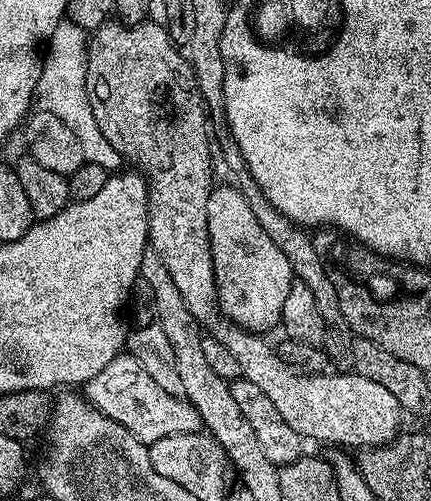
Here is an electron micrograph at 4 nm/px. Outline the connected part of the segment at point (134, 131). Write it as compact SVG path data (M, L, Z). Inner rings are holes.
M121 22L104 23L100 27L93 29L86 46L86 97L92 106L92 115L95 116L96 123L100 126L100 134L104 134L104 138L108 138L108 142L112 145L112 150L119 152L123 161L130 163L131 160L134 163L131 165L146 177L146 186L150 190L150 197L148 198L148 212L150 214L149 247L164 262L168 272L172 274L172 280L176 282L176 288L183 295L184 302L188 305L188 310L192 310L192 318L196 318L196 322L202 325L205 335L216 338L216 342L220 342L239 360L240 370L242 371L241 379L253 382L255 386L260 386L260 390L264 390L265 396L272 401L272 406L276 406L276 411L284 418L284 422L288 422L288 426L292 426L292 430L299 432L307 441L323 440L326 444L343 444L346 448L354 448L353 450L365 450L380 444L390 443L395 436L399 435L401 428L398 427L402 424L404 413L400 402L396 402L396 397L389 390L385 389L384 386L379 386L378 383L372 382L372 378L364 378L357 374L309 376L303 372L297 372L297 370L292 366L288 366L282 360L282 357L276 351L275 345L273 343L270 345L266 341L267 337L265 335L250 332L247 328L241 328L238 324L232 323L223 314L218 302L218 288L214 285L214 263L210 253L210 235L208 234L208 198L216 187L216 181L214 181L214 164L216 168L216 160L215 157L214 160L210 157L210 148L212 152L212 136L211 133L210 136L206 133L206 115L208 115L208 109L206 101L202 99L198 89L198 83L194 77L194 70L190 66L189 59L183 53L182 56L178 53L181 52L179 45L170 39L169 32L166 31L161 23L152 23L145 22L138 25L126 25Z

